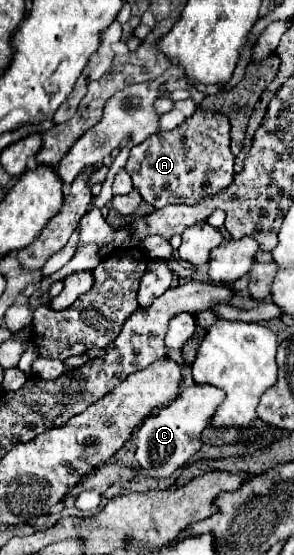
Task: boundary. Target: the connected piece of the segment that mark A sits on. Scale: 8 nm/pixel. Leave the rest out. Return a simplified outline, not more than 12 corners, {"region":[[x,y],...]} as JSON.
{"region":[[198,108],[134,146],[154,208],[194,204],[234,180],[228,118]]}

